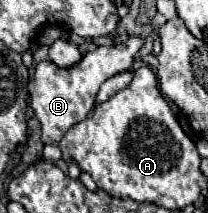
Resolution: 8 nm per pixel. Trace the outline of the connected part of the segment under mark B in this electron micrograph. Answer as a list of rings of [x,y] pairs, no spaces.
[[[130,36],[126,42],[116,46],[98,46],[94,52],[84,54],[82,60],[70,68],[58,68],[50,60],[38,62],[34,68],[34,78],[28,82],[28,92],[30,106],[42,124],[42,142],[58,144],[74,124],[84,120],[94,108],[94,100],[102,82],[118,72],[130,70],[134,56],[142,48],[142,44],[144,42],[140,36]]]

